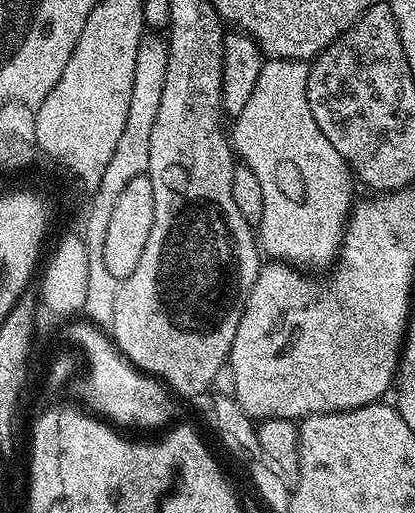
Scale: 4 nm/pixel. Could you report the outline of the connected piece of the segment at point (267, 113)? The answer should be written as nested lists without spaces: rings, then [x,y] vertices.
[[[267,59],[245,109],[234,116],[232,123],[235,124],[229,127],[234,154],[241,160],[242,166],[253,169],[257,181],[261,181],[265,213],[261,213],[257,228],[258,246],[264,256],[290,263],[299,269],[326,268],[334,264],[339,245],[343,242],[343,228],[353,206],[353,172],[341,153],[329,145],[325,133],[317,129],[317,121],[313,121],[313,109],[309,109],[307,96],[307,68],[308,64],[301,59]]]

